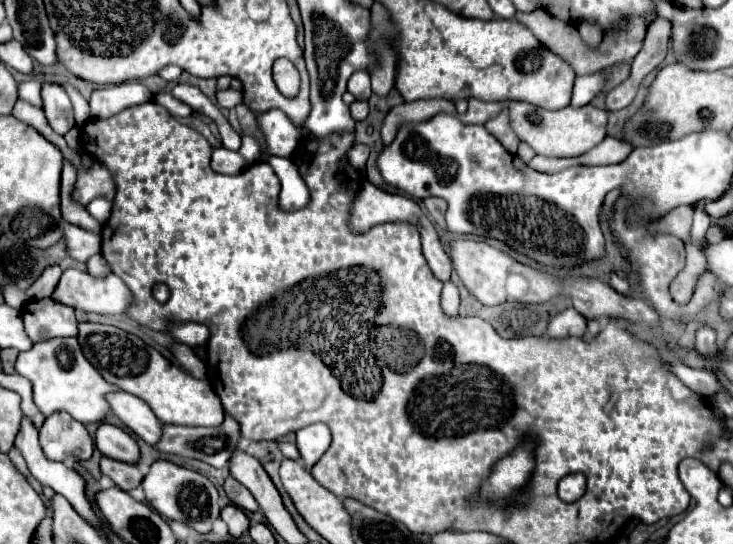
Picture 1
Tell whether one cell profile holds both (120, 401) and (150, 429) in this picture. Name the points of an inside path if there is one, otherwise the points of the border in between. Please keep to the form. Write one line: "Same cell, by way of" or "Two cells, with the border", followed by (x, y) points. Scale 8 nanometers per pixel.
Same cell, by way of (128, 414), (151, 426)

